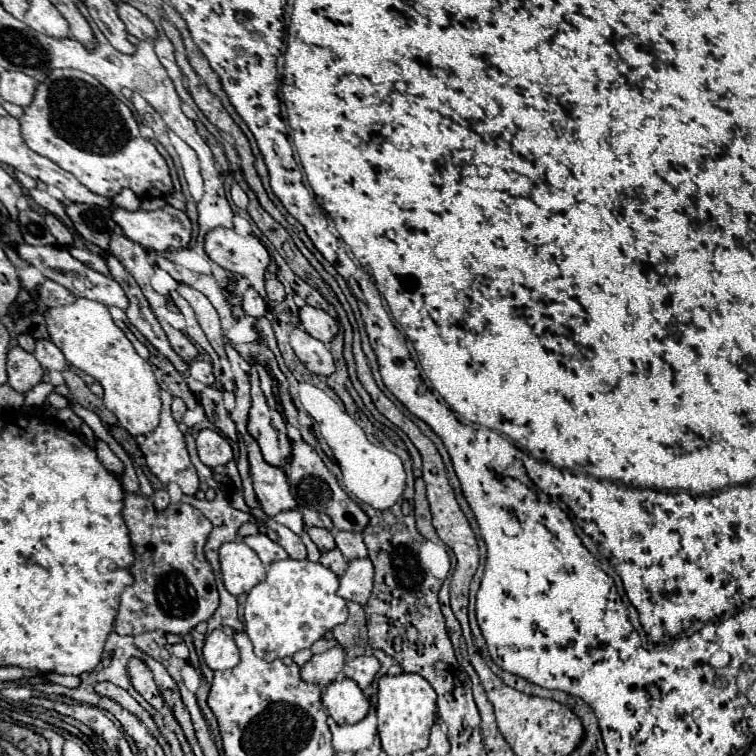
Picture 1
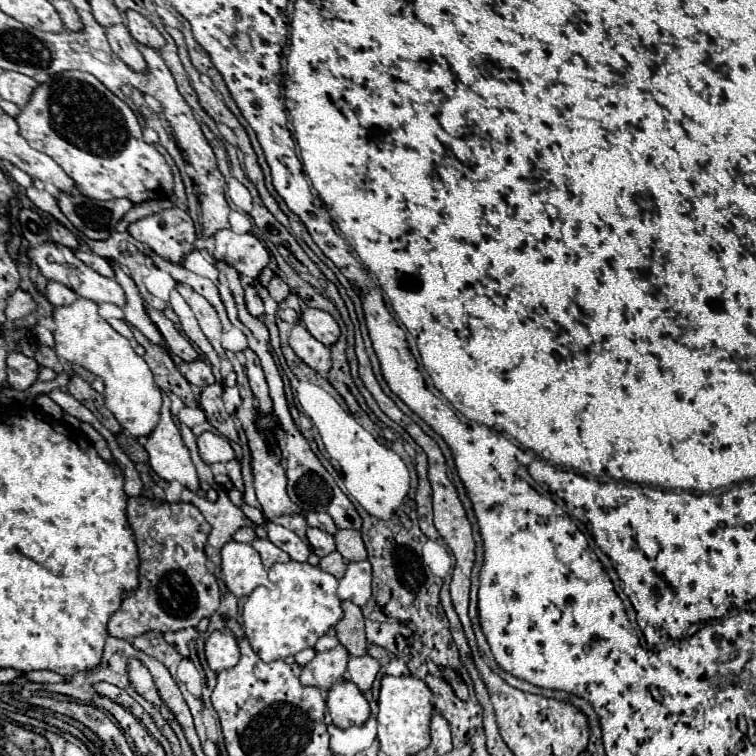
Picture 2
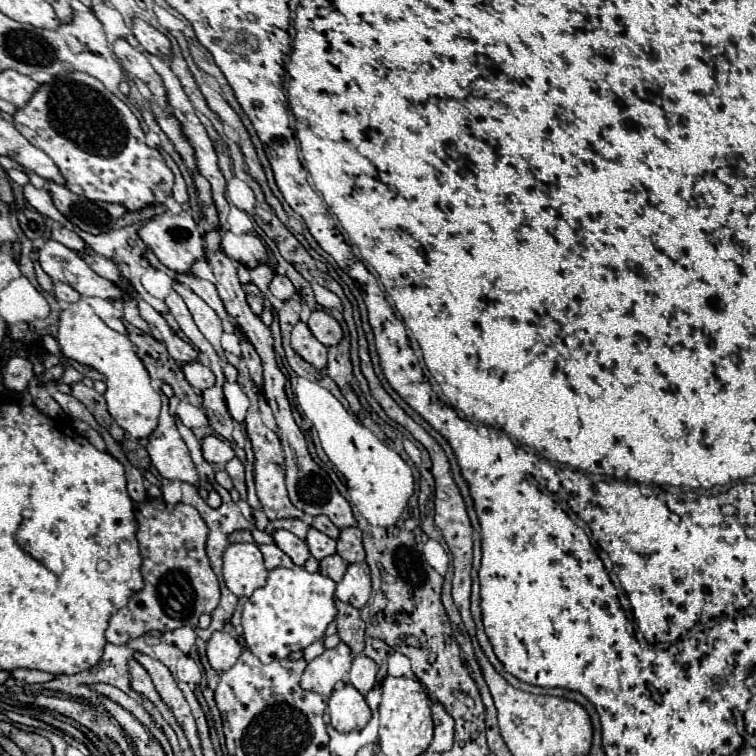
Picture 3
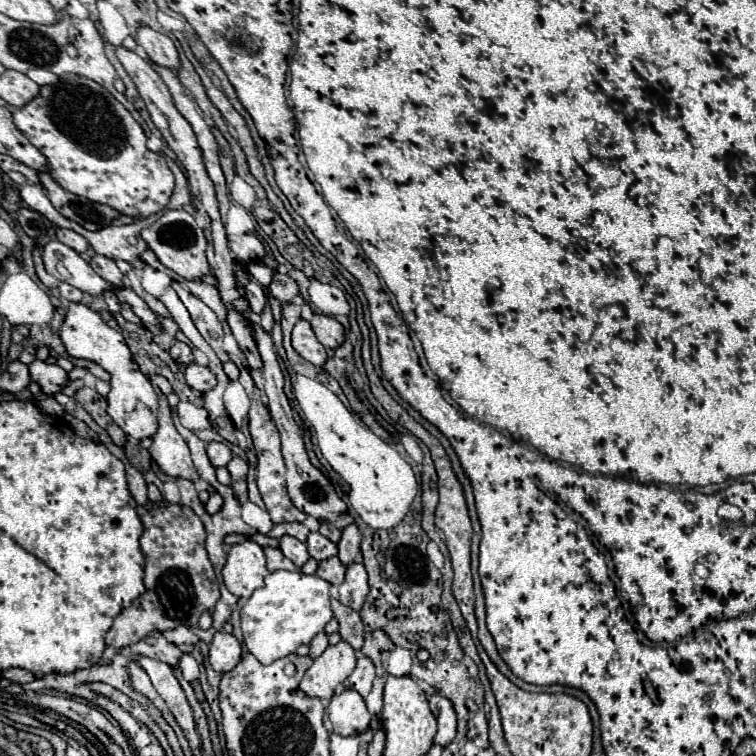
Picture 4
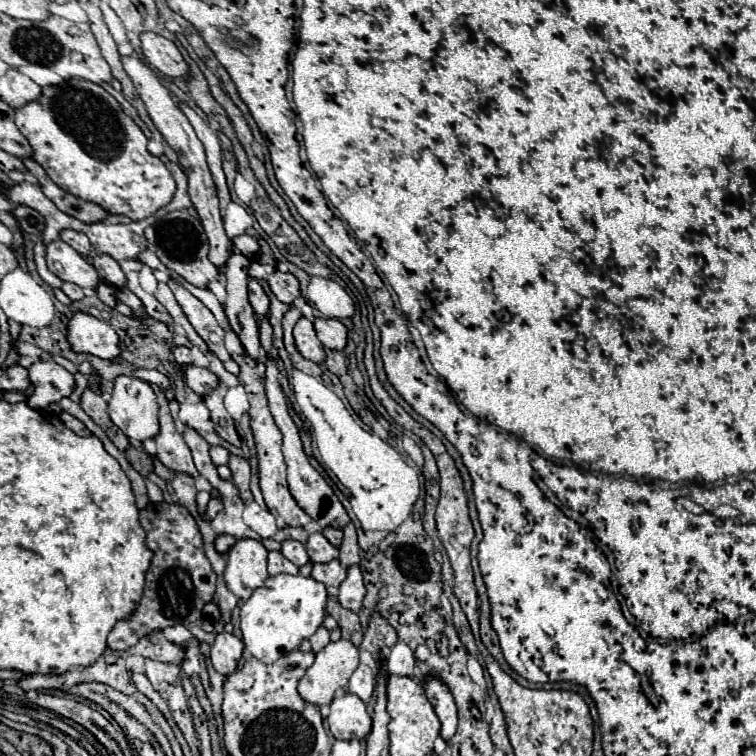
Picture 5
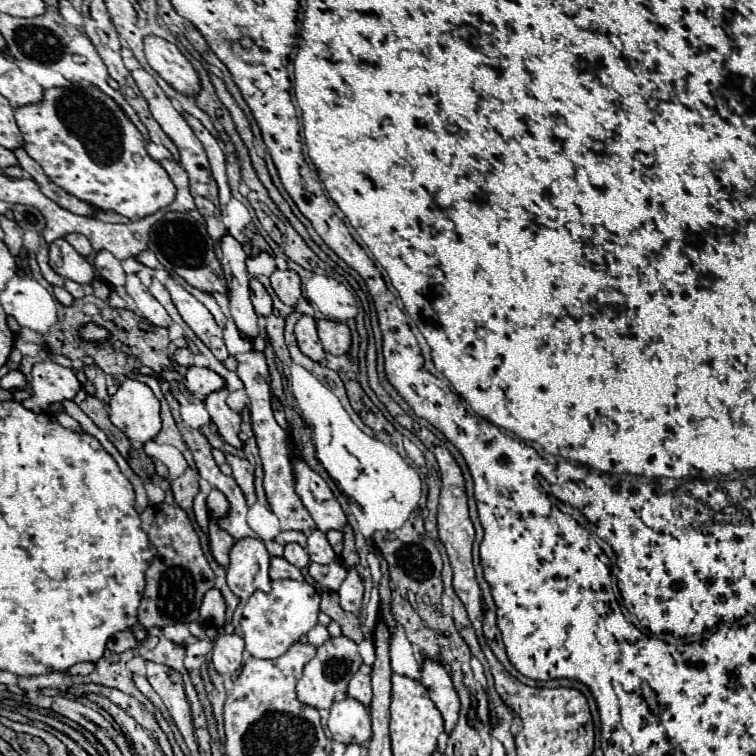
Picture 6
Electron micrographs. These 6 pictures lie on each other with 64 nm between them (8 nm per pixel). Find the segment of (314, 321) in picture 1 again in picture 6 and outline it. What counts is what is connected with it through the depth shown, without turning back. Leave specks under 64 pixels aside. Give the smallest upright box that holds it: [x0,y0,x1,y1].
[318,320,352,354]

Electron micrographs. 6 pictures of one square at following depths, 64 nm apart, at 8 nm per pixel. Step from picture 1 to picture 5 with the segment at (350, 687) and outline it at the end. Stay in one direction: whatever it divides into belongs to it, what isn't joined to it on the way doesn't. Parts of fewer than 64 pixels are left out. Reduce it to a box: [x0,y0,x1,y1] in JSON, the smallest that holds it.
[328,694,372,740]

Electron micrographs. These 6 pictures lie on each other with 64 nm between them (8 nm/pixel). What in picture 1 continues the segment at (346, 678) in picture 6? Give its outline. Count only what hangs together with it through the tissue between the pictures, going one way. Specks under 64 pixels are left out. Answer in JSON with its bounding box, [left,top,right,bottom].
[300,644,344,686]

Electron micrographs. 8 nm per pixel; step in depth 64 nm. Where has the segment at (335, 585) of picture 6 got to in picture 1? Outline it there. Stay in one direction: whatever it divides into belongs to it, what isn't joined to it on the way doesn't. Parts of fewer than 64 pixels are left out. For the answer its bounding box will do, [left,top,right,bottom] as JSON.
[320,548,348,576]

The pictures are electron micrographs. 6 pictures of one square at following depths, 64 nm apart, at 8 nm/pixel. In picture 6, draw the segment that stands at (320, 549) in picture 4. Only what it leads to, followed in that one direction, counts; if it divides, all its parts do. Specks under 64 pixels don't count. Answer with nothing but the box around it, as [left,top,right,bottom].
[306,530,338,564]

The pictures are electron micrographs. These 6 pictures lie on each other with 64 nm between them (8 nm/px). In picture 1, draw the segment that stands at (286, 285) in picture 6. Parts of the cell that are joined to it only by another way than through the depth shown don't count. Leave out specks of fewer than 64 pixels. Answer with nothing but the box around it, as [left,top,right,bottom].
[266,278,286,302]

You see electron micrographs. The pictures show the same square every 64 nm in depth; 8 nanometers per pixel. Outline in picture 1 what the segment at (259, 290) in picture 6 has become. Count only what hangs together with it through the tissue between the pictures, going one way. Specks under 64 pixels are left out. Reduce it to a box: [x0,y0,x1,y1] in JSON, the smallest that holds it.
[242,288,268,318]

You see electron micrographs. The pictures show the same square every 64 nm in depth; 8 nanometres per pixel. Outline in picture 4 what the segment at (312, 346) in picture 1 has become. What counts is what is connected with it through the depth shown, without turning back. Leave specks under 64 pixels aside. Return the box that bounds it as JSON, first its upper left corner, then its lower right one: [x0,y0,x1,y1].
[292,320,326,366]

